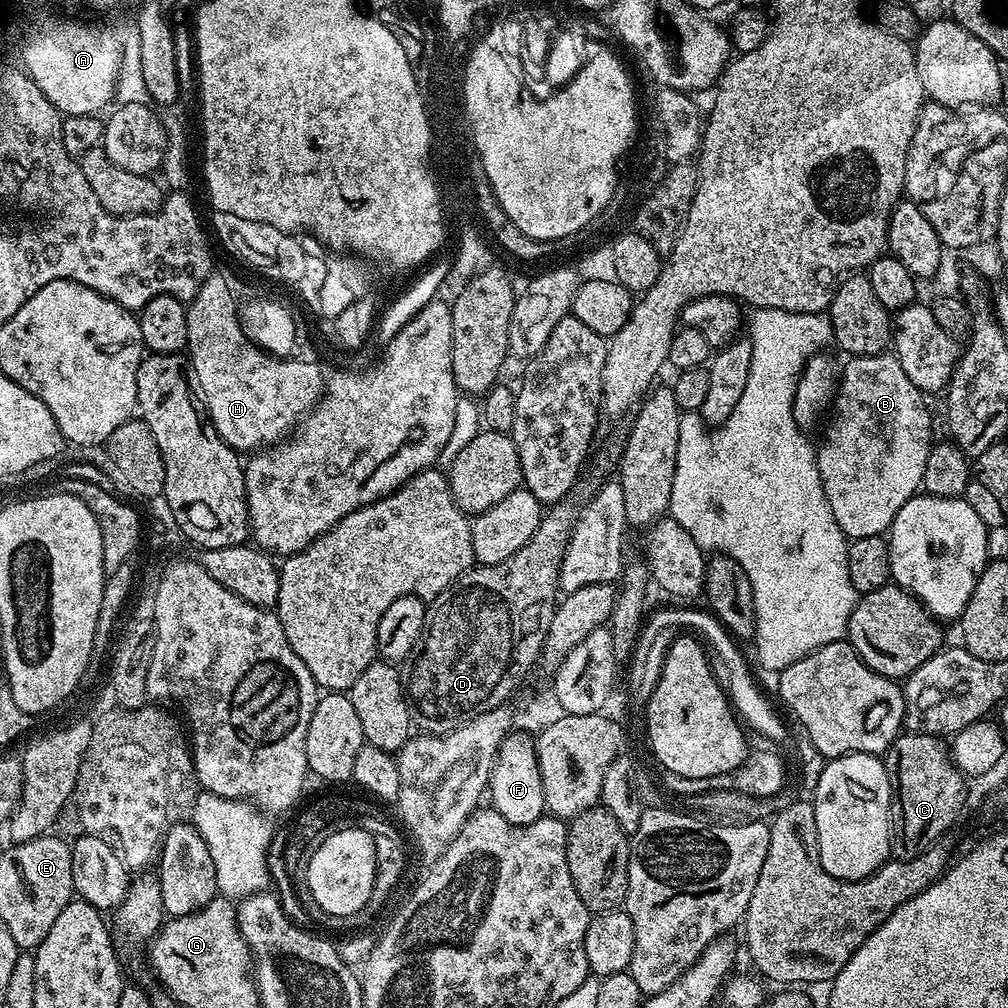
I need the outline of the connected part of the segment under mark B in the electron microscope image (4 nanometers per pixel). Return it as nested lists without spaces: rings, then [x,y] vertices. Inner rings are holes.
[[[895,355],[854,356],[847,362],[849,364],[845,368],[843,365],[838,376],[828,433],[820,448],[818,444],[815,454],[826,502],[830,502],[830,510],[845,536],[857,540],[887,533],[898,510],[902,510],[904,503],[921,491],[926,458],[934,443],[934,417],[926,403],[925,393],[919,392],[914,382],[906,378],[906,370],[902,370]]]

